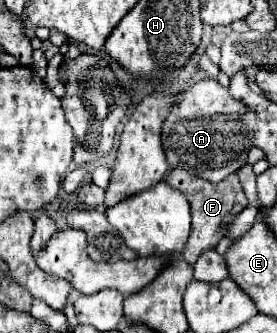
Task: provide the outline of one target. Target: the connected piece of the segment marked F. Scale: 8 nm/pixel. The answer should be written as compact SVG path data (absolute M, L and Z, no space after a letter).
M176 168L170 174L166 174L164 182L170 184L174 190L184 192L184 196L188 198L190 208L192 208L192 232L190 232L190 238L188 238L186 248L182 252L182 256L184 256L184 260L188 264L194 264L204 250L216 248L216 244L226 236L228 224L232 222L232 218L236 214L240 214L248 206L248 200L246 200L244 192L242 192L238 176L228 176L226 180L222 180L218 184L212 184L208 180L192 176L190 172L186 172L182 168Z

